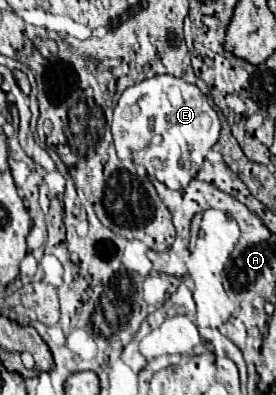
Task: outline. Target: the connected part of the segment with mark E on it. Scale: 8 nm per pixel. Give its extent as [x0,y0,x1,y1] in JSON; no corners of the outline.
[112,76,220,190]

